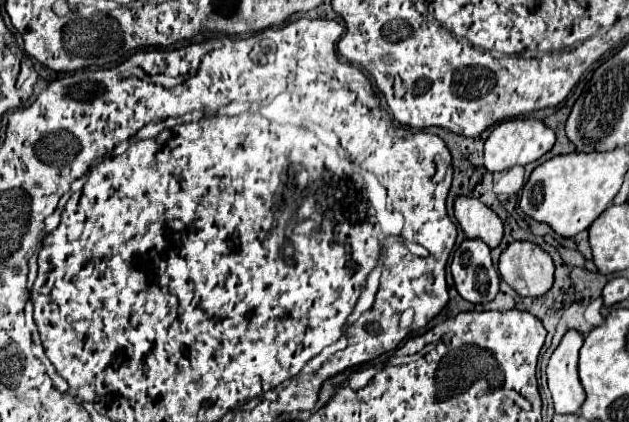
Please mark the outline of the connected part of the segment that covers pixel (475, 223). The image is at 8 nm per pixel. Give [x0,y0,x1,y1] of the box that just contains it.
[455,195,503,247]

